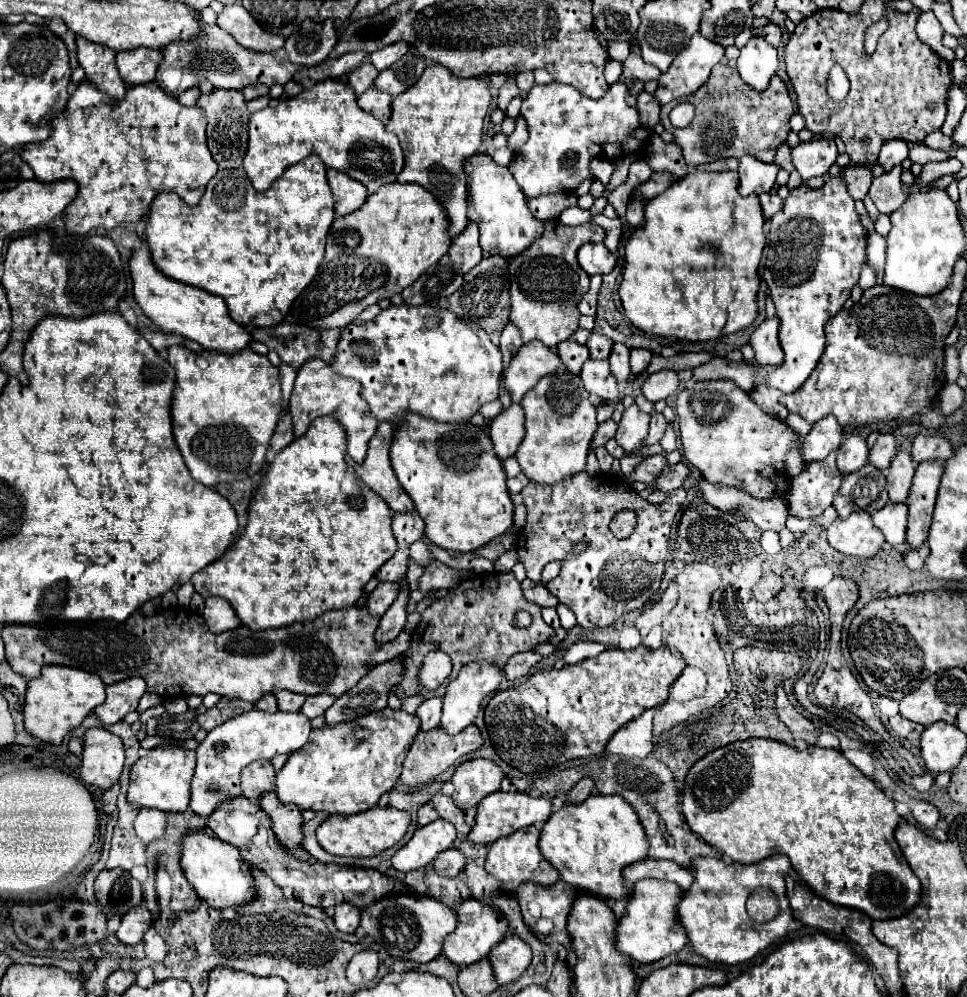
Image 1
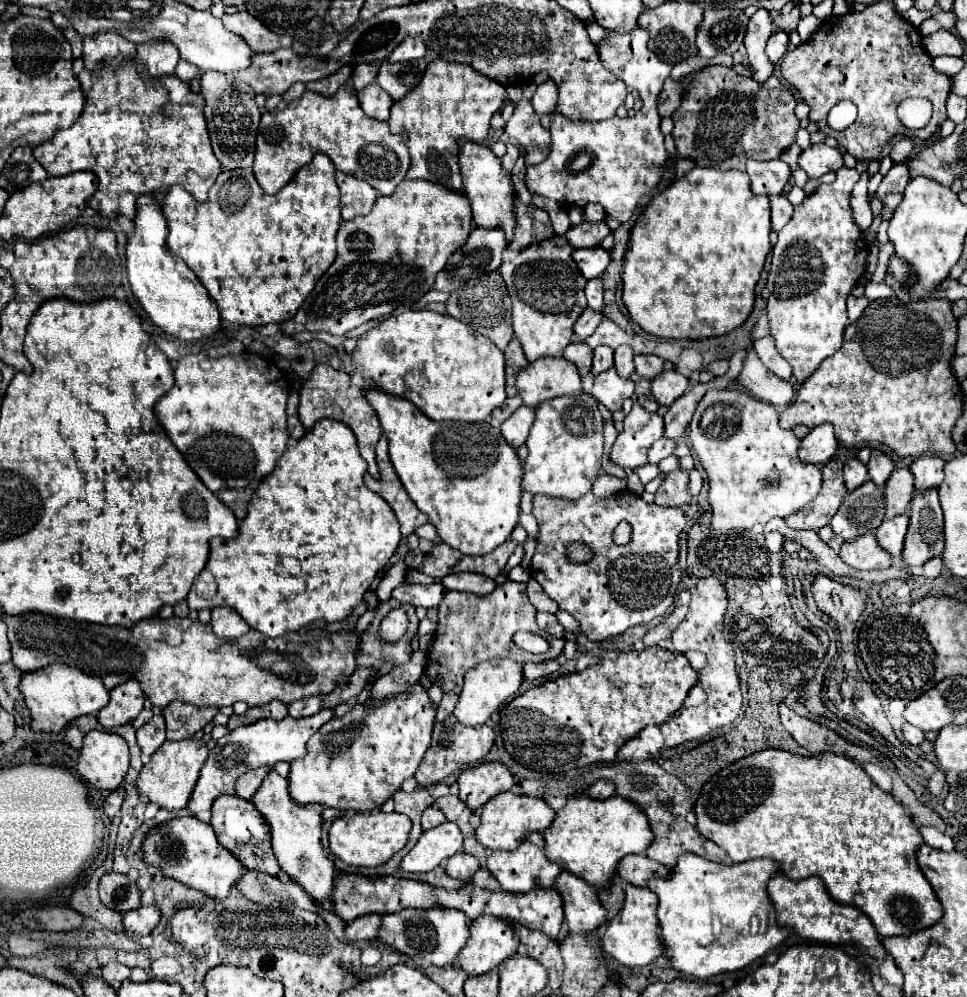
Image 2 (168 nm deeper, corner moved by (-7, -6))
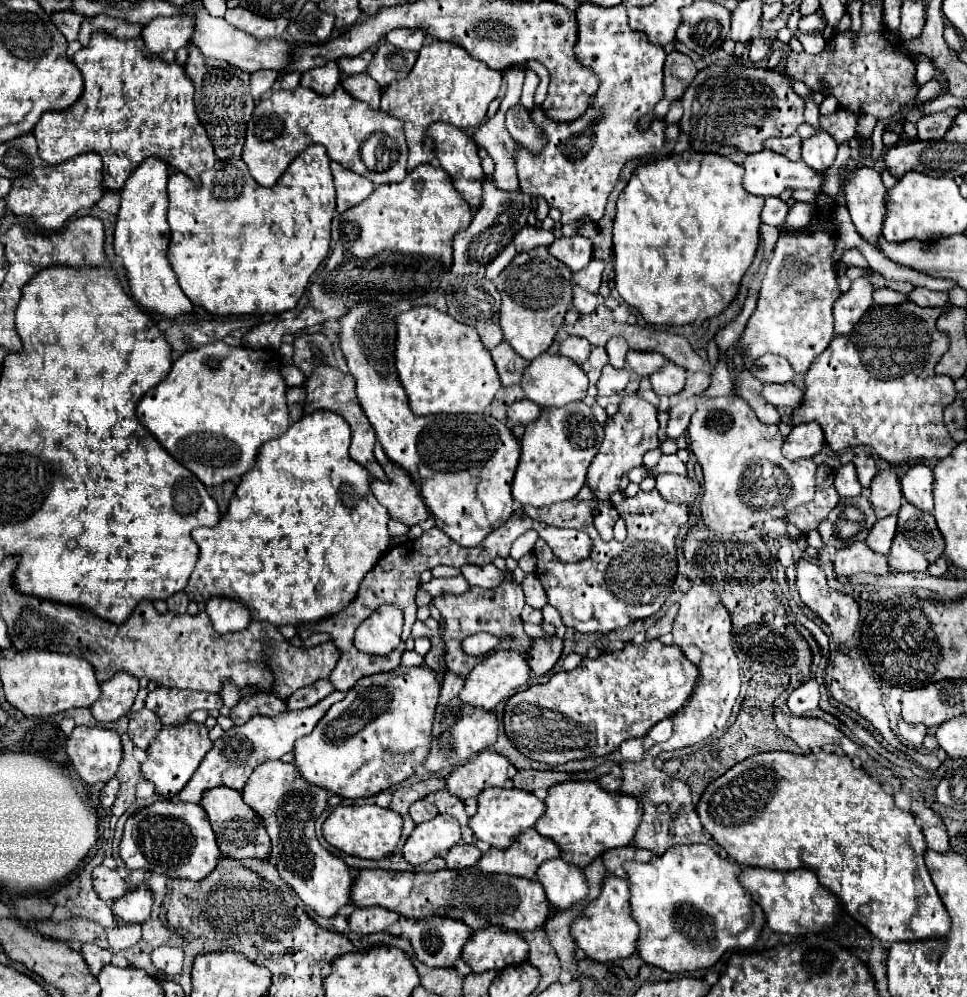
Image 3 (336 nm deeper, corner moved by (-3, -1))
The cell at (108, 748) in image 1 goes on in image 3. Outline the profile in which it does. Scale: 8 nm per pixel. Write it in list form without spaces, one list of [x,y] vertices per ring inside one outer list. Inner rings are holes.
[[[89,725],[75,727],[63,749],[73,761],[79,777],[89,785],[109,781],[117,773],[123,753],[121,737],[115,731]]]

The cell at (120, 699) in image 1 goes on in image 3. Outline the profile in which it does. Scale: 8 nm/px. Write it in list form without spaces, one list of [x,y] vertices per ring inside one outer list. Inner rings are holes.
[[[121,671],[115,673],[109,681],[101,683],[101,697],[91,705],[91,713],[99,723],[117,721],[123,715],[131,713],[133,701],[139,691],[139,679]]]

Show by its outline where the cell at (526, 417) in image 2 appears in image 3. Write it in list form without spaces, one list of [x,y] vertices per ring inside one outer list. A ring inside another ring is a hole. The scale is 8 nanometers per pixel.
[[[523,399],[523,401],[517,401],[515,405],[511,405],[511,409],[507,413],[507,423],[509,425],[527,425],[527,423],[535,421],[539,415],[541,415],[541,407],[529,399]]]

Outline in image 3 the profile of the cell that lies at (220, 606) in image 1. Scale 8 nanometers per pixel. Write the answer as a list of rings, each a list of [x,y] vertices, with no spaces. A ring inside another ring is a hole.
[[[211,597],[211,601],[207,601],[207,613],[211,617],[215,631],[221,635],[243,631],[251,621],[247,607],[227,597]]]

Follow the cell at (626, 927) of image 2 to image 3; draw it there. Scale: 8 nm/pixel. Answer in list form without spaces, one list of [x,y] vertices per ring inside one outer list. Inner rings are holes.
[[[607,875],[603,879],[603,887],[597,899],[589,901],[581,915],[571,923],[571,937],[575,939],[577,947],[593,961],[615,961],[625,959],[635,953],[635,939],[639,935],[639,927],[631,917],[627,907],[627,883],[625,879],[617,879]]]

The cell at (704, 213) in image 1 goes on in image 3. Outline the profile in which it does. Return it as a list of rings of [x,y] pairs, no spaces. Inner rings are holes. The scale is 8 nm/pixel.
[[[689,150],[682,155],[671,155],[670,157],[659,157],[655,161],[649,161],[645,165],[639,165],[627,187],[617,199],[617,215],[613,221],[613,267],[615,267],[615,289],[619,295],[635,307],[647,323],[653,325],[687,325],[687,323],[697,323],[703,319],[709,319],[713,315],[719,315],[737,295],[739,291],[739,281],[747,267],[751,265],[757,243],[759,243],[759,225],[761,225],[761,209],[763,209],[763,197],[755,197],[743,189],[743,167],[733,163],[729,157],[717,155],[717,153],[700,153]]]

